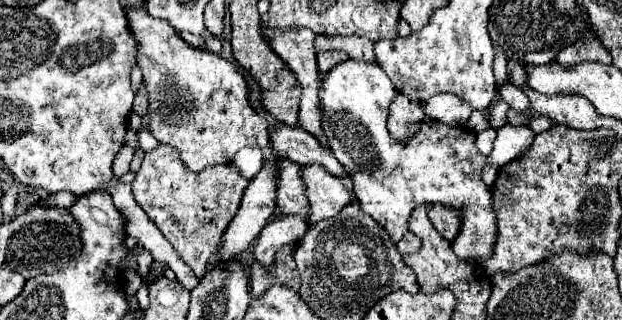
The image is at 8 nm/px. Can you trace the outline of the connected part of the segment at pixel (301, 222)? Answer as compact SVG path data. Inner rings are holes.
M277 215L267 227L261 231L259 241L255 245L255 259L263 265L271 265L277 249L281 249L285 243L295 243L303 239L305 231L309 229L307 221L297 215Z

